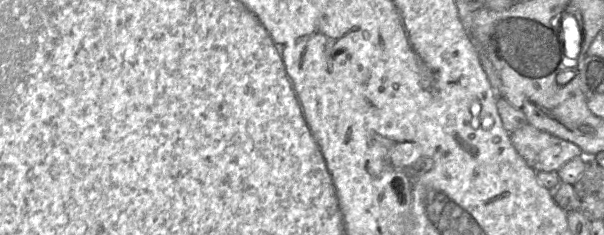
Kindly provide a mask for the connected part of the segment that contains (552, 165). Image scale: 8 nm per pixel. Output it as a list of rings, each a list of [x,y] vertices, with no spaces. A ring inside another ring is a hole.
[[[530,124],[512,132],[510,140],[517,153],[536,172],[558,171],[568,161],[584,156],[577,145]]]

